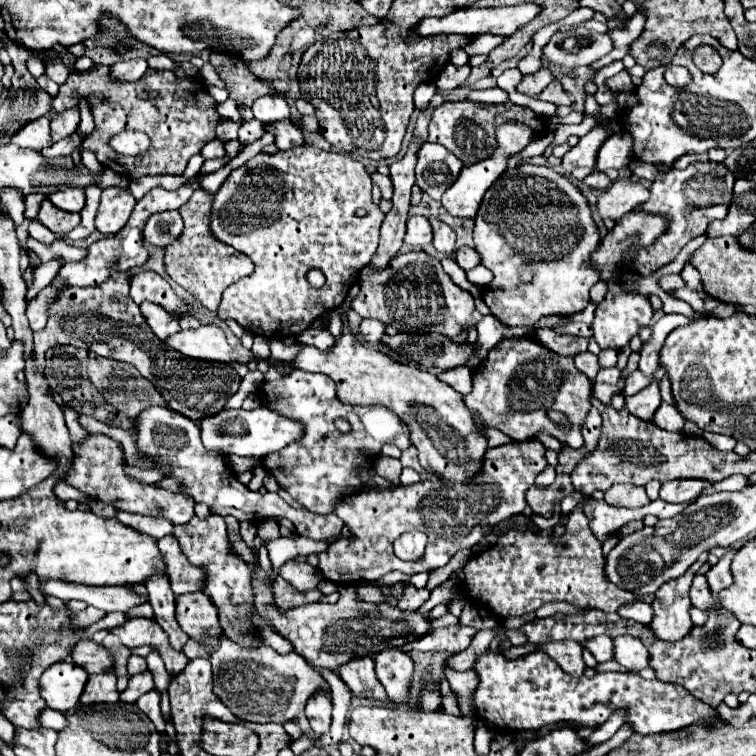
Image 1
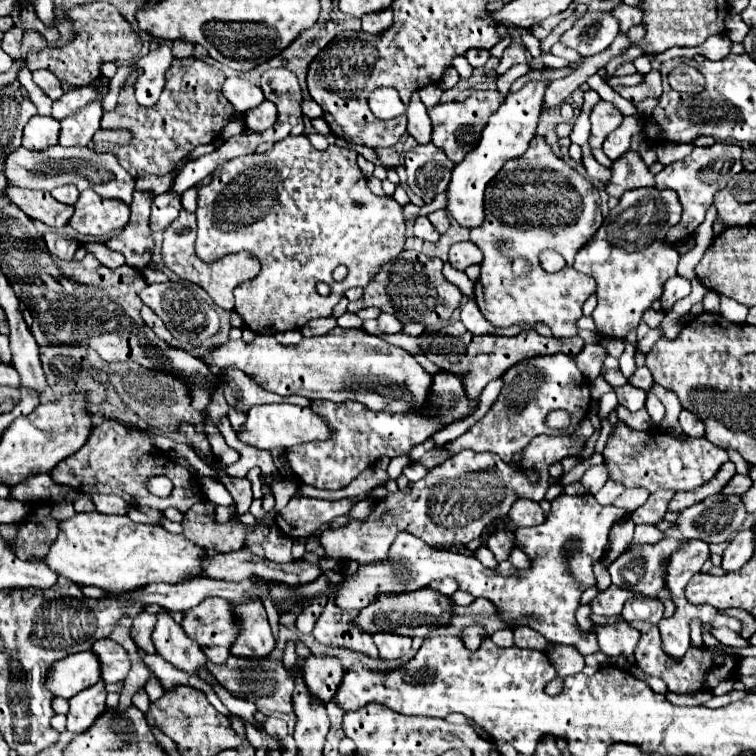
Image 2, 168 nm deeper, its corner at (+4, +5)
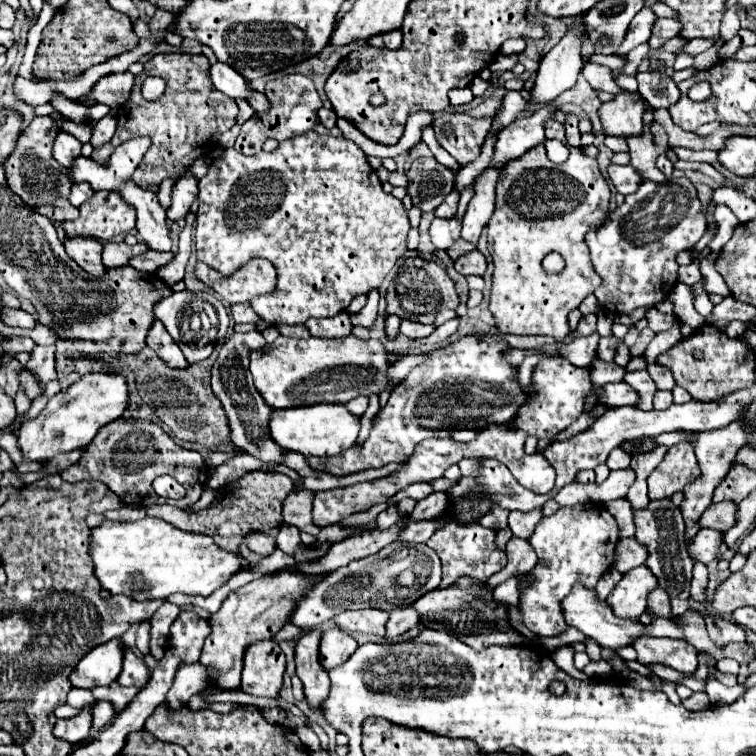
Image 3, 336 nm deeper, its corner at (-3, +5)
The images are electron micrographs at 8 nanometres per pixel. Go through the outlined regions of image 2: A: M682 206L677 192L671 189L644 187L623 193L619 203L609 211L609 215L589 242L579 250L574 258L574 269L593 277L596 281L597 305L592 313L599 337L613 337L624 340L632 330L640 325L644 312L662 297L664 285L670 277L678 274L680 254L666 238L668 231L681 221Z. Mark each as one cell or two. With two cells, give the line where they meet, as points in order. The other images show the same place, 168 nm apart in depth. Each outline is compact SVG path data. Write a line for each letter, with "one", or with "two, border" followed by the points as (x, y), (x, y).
A: one

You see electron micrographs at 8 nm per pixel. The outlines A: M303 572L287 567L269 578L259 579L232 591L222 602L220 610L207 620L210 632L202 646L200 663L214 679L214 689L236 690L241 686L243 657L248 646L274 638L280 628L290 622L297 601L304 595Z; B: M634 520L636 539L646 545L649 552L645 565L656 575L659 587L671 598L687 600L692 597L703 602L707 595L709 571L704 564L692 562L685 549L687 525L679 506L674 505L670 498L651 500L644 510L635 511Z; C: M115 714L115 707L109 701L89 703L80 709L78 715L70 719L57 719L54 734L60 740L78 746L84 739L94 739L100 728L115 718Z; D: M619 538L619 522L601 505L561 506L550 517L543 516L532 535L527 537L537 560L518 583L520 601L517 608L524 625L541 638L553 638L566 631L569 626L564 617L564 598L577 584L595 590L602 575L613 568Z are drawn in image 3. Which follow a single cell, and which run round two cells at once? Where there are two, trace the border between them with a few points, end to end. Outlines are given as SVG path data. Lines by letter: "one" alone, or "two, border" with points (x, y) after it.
A: one
B: two, border (694, 563), (690, 582), (691, 596)
C: two, border (95, 702), (91, 710), (92, 724), (87, 735), (88, 737)
D: one

